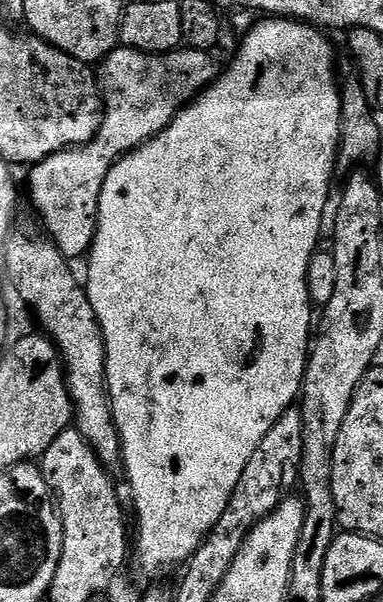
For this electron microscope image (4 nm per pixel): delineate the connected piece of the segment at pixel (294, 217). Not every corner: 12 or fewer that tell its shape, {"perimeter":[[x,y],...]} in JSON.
{"perimeter":[[268,17],[108,173],[146,575],[302,393],[334,47]]}

